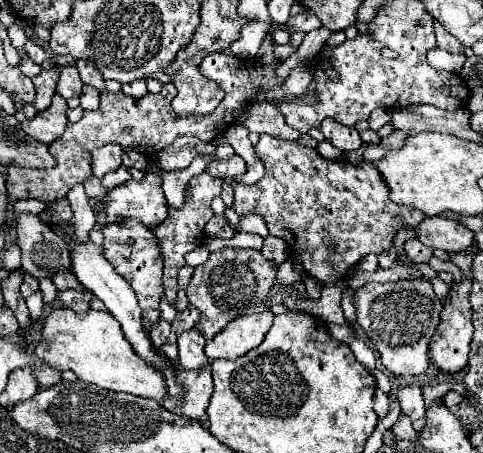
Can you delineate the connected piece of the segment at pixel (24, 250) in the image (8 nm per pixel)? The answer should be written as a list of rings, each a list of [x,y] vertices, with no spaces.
[[[17,216],[17,244],[21,246],[23,272],[35,278],[51,278],[57,272],[71,268],[67,242],[53,230],[53,226],[41,222],[39,216]]]

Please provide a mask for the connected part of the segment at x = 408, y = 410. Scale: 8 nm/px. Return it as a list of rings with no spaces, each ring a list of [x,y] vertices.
[[[415,384],[399,388],[399,404],[401,404],[401,412],[405,416],[409,416],[411,420],[419,420],[419,418],[425,416],[423,390]]]

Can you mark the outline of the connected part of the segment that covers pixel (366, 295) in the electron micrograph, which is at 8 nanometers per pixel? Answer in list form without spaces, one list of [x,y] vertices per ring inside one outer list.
[[[399,280],[387,284],[365,284],[355,292],[357,324],[381,354],[383,366],[397,376],[419,376],[427,370],[427,346],[437,328],[441,300],[427,280]]]

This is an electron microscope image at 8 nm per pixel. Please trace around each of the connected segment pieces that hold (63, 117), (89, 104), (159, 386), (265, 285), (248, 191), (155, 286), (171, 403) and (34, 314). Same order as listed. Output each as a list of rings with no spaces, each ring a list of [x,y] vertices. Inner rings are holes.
[[[59,94],[53,96],[53,102],[47,110],[35,114],[33,118],[27,118],[21,128],[27,136],[39,140],[39,142],[45,142],[45,144],[51,144],[57,136],[61,136],[65,132],[65,126],[69,124],[67,120],[67,104],[65,104],[65,98],[61,98]]]
[[[83,86],[79,98],[83,110],[95,110],[99,106],[99,90],[95,90],[93,86]]]
[[[69,308],[51,310],[45,318],[35,354],[51,368],[59,372],[71,370],[79,380],[97,384],[105,390],[127,392],[143,398],[153,398],[157,402],[161,402],[167,394],[163,374],[159,374],[155,368],[137,358],[137,354],[131,350],[131,344],[121,332],[121,324],[117,324],[109,312],[93,308],[85,314],[77,314]]]
[[[223,248],[209,254],[209,260],[195,268],[191,284],[187,286],[189,304],[201,312],[195,330],[201,330],[201,334],[205,334],[205,338],[211,340],[237,314],[259,302],[265,302],[275,282],[277,282],[277,266],[273,260],[267,260],[259,250]]]
[[[271,134],[259,136],[255,152],[265,164],[265,176],[261,178],[261,182],[253,186],[231,184],[235,190],[233,208],[239,216],[245,214],[263,216],[269,232],[273,236],[283,238],[289,244],[295,258],[303,262],[303,268],[311,276],[315,276],[321,284],[341,280],[363,256],[381,254],[383,250],[389,250],[393,236],[401,226],[415,228],[425,218],[425,214],[421,214],[421,210],[417,208],[397,206],[395,202],[391,202],[389,186],[385,186],[385,180],[381,178],[381,172],[377,172],[373,162],[361,162],[357,166],[347,160],[327,160],[315,148],[307,148],[297,140],[283,140]],[[331,244],[337,246],[333,258],[329,252]]]
[[[135,218],[103,226],[103,236],[105,236],[105,242],[103,242],[105,258],[111,264],[115,264],[115,270],[135,290],[139,306],[143,310],[143,326],[145,330],[149,330],[149,326],[155,324],[159,318],[159,298],[163,294],[163,258],[161,258],[157,236],[153,234],[151,228],[137,222]]]
[[[205,366],[201,370],[177,370],[177,382],[185,386],[185,398],[181,398],[181,404],[175,404],[175,400],[167,396],[163,400],[163,406],[177,416],[185,416],[205,424],[207,422],[205,408],[213,394],[211,368]]]
[[[37,290],[35,296],[29,296],[29,312],[31,312],[31,320],[37,320],[43,312],[43,294],[41,290]]]

